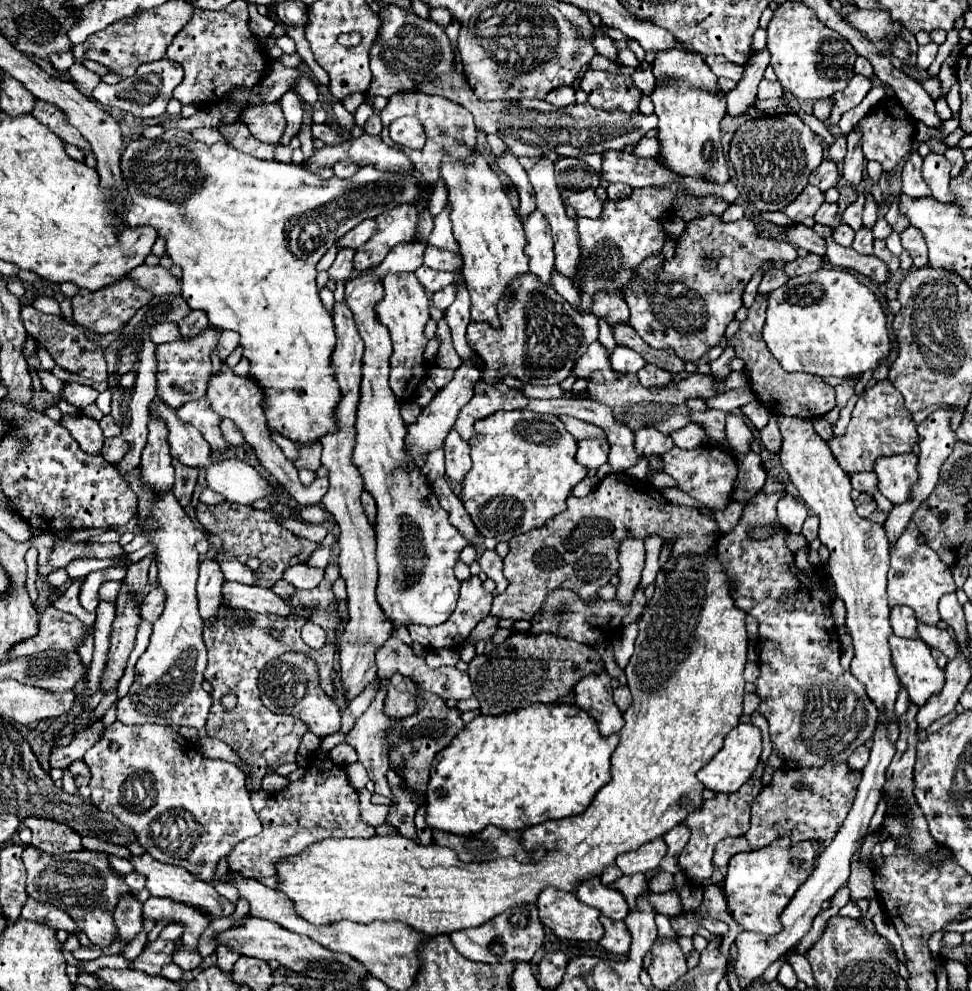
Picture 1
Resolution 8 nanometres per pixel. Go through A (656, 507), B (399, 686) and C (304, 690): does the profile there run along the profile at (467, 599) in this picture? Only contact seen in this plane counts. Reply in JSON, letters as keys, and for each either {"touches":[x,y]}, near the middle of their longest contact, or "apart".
{"A":{"touches":[491,605]},"B":"apart","C":"apart"}

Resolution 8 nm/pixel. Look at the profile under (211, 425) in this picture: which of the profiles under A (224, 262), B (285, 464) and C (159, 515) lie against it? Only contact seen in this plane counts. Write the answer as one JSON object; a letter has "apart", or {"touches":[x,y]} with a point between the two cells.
{"A":"apart","B":{"touches":[211,407]},"C":"apart"}

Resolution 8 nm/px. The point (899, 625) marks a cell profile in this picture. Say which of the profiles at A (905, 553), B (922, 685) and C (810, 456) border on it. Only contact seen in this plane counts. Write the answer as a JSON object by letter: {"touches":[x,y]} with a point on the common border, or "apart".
{"A":{"touches":[910,607]},"B":{"touches":[904,636]},"C":{"touches":[889,621]}}

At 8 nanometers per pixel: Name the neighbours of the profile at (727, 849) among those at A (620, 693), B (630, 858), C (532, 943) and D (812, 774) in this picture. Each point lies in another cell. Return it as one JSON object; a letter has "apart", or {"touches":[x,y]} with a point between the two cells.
{"A":"apart","B":"apart","C":"apart","D":{"touches":[747,842]}}

